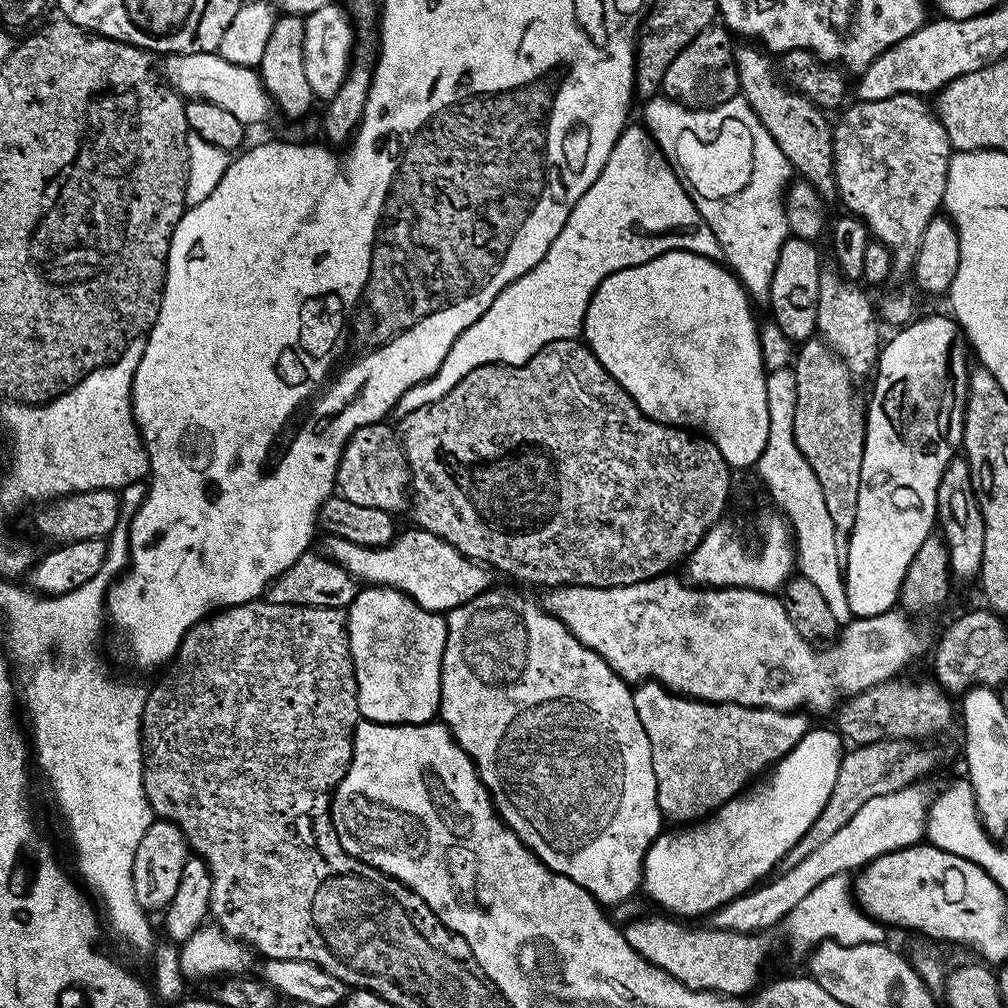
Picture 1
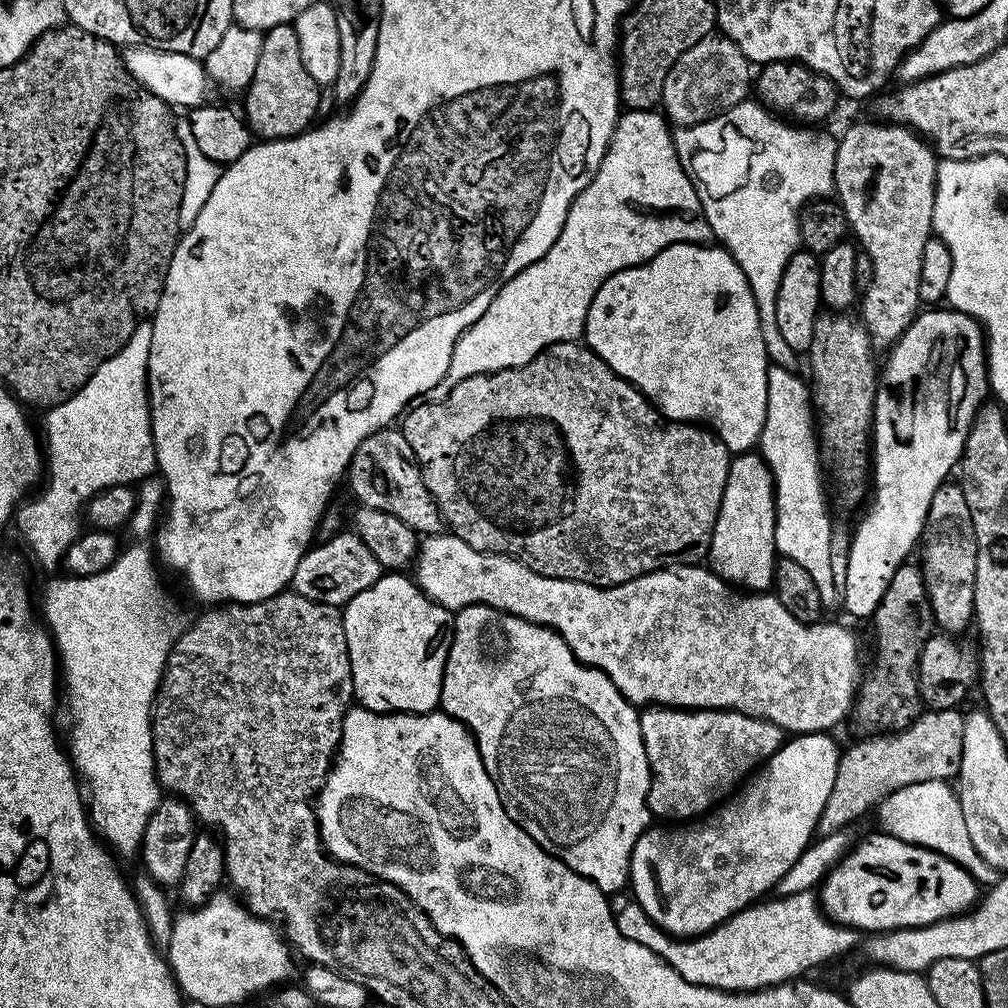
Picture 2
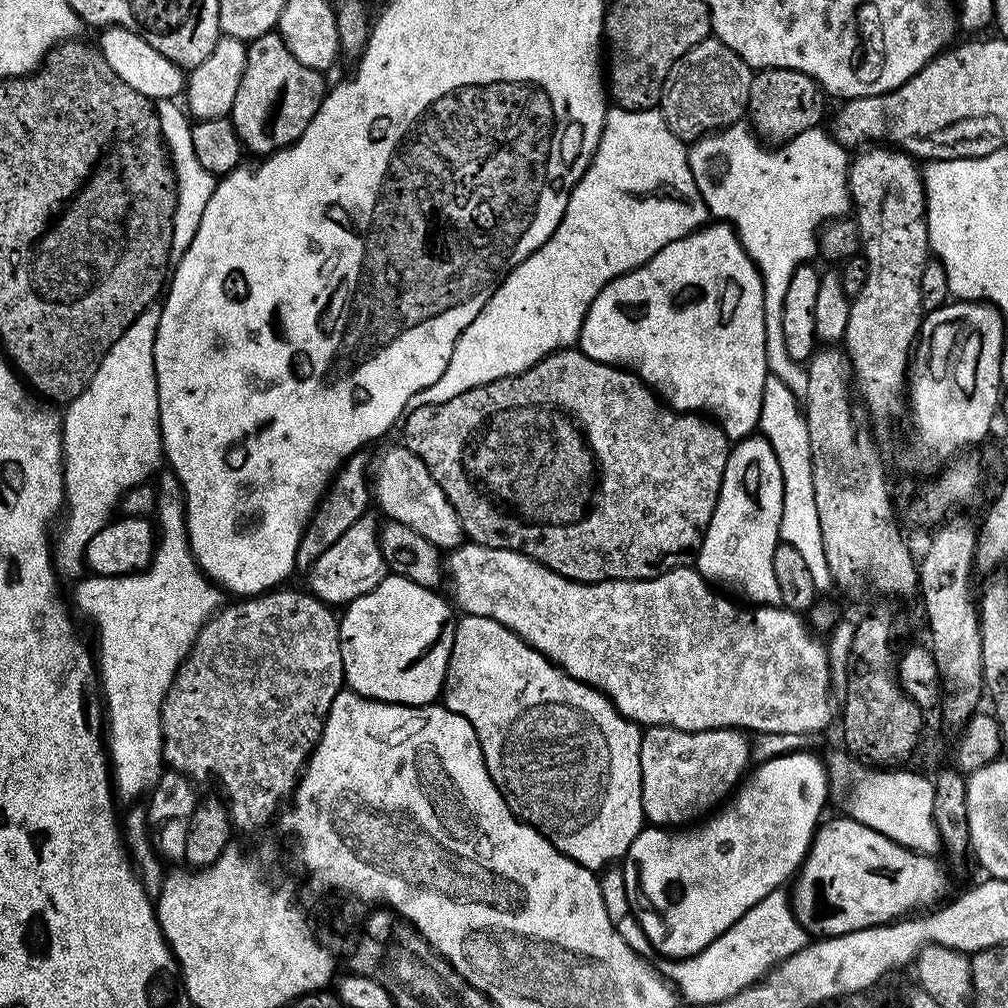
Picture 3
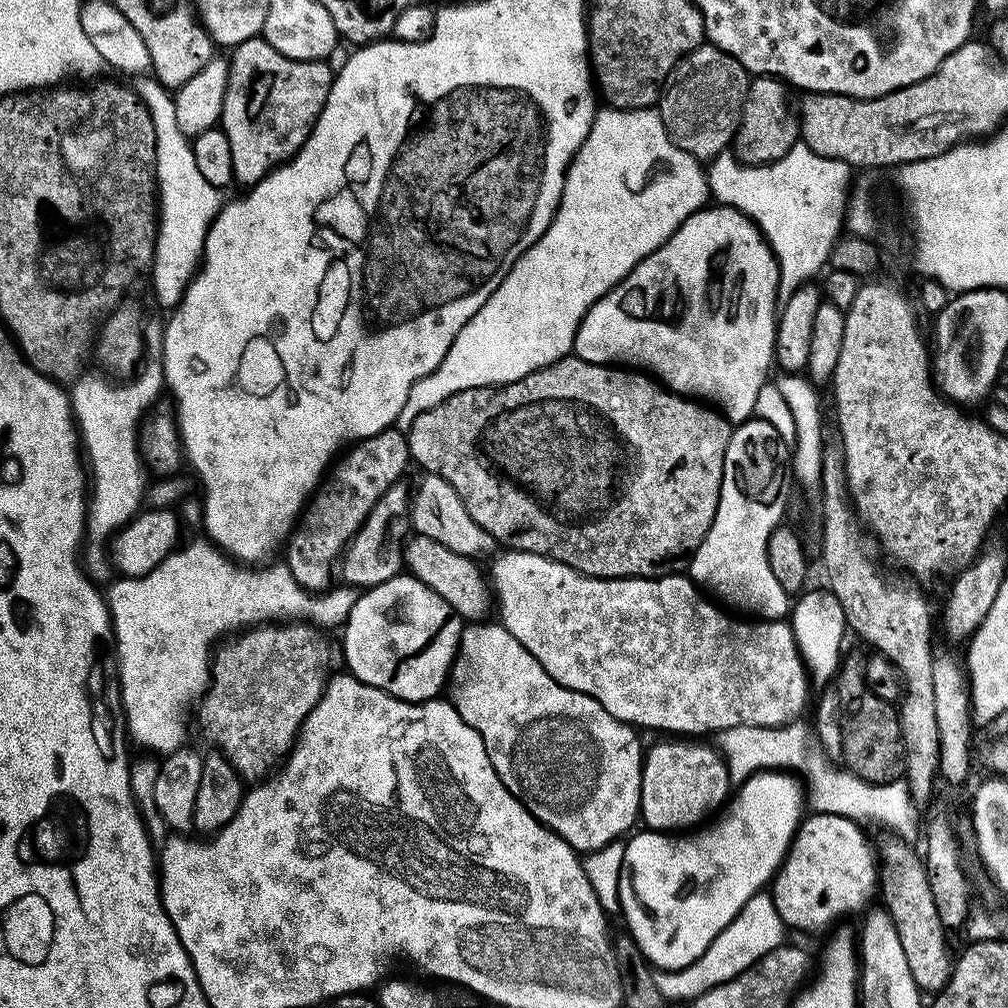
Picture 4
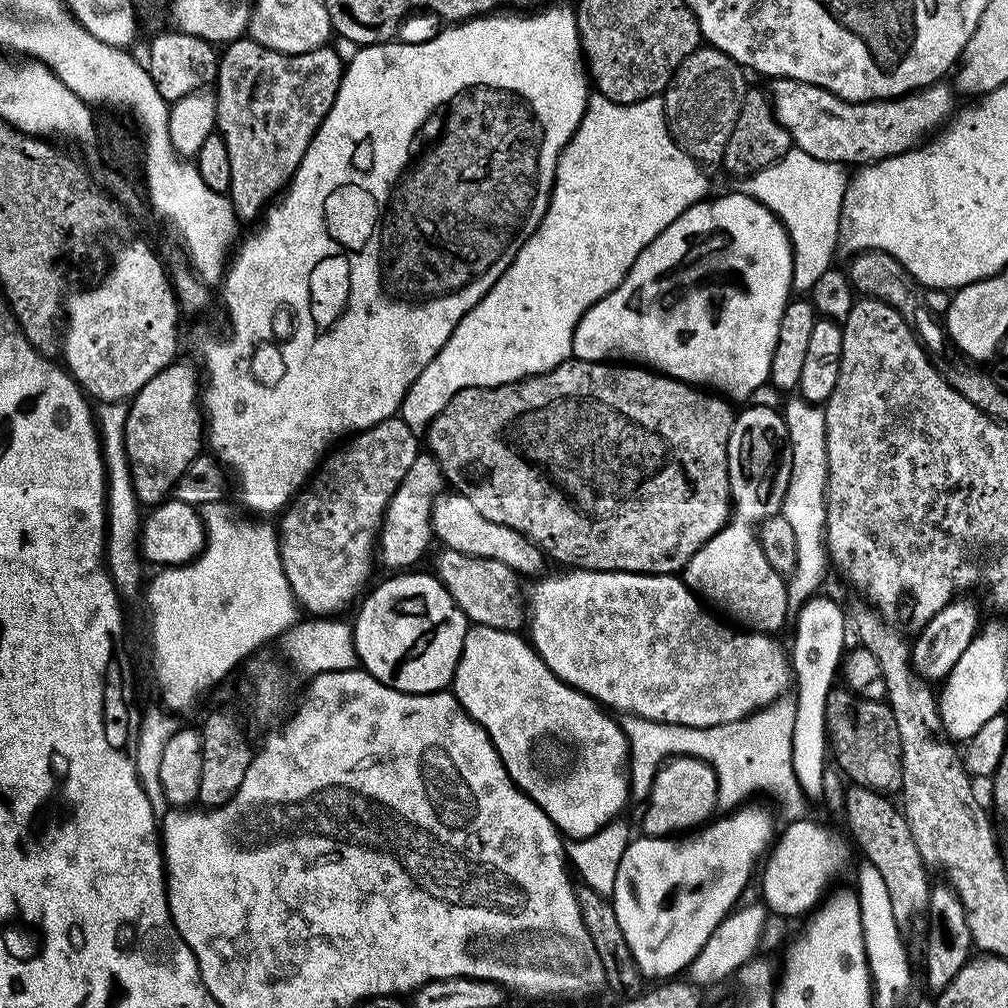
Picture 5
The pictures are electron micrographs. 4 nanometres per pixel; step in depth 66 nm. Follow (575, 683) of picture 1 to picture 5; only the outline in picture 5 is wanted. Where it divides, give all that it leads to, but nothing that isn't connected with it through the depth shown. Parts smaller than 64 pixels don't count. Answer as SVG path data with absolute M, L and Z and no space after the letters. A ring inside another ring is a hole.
M485 624L469 627L450 691L463 706L465 714L486 730L508 777L544 811L546 818L550 818L565 837L592 836L600 828L608 828L611 820L623 810L624 803L630 800L626 775L628 741L619 723L615 719L612 721L597 701L577 688L563 684L544 665L544 659L531 643L514 633Z

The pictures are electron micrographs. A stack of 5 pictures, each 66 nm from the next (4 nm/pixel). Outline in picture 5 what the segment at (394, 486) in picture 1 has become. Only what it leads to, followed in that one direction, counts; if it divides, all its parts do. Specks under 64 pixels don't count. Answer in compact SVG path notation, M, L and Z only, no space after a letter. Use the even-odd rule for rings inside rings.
M455 490L445 491L432 501L432 535L437 541L441 540L441 545L450 550L458 550L467 556L477 556L478 558L486 558L487 560L497 560L506 566L510 566L518 574L524 574L532 568L532 559L538 556L536 545L530 543L522 534L518 534L509 527L498 526L498 522L490 522L490 518L482 518L482 514L478 514L478 510L474 506L474 502L470 502L470 498L460 495Z

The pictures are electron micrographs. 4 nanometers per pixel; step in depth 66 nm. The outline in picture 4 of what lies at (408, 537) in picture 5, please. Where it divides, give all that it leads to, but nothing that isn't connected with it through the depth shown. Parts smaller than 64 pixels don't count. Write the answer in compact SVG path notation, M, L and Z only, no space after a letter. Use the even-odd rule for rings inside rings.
M397 482L390 485L386 490L386 494L380 501L374 505L372 508L372 513L366 518L364 523L359 530L354 534L354 538L348 543L348 547L344 549L344 554L342 559L338 564L338 576L340 576L345 585L358 588L361 590L367 590L378 586L382 582L386 582L390 578L401 575L402 569L404 568L404 553L402 551L401 545L398 543L396 545L396 540L403 541L404 528L406 532L406 524L400 521L400 515L407 513L410 508L410 492L409 489L403 488L403 483Z

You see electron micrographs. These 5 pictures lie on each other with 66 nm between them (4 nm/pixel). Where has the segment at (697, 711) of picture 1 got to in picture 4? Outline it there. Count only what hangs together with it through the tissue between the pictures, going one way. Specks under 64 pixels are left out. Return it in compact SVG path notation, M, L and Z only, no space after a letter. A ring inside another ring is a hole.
M660 738L649 752L647 749L643 753L639 819L642 824L644 820L645 829L669 834L691 829L701 823L703 816L711 817L729 799L730 781L723 756L711 743L695 744L692 740L695 739Z

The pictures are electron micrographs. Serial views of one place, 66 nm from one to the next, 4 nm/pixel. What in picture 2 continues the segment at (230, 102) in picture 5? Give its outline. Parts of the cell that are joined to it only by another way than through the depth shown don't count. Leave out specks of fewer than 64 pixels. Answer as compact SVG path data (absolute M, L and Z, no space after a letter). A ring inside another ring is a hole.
M291 23L274 26L265 31L263 37L262 52L258 54L254 78L242 96L242 116L261 141L286 140L290 136L299 136L317 119L315 116L320 108L322 88L314 78L310 78L310 70L302 66L298 34Z

